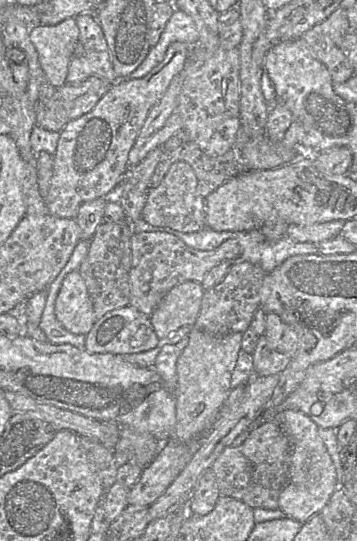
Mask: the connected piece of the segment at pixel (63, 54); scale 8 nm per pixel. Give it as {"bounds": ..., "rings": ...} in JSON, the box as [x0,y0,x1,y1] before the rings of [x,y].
{"bounds":[29,17,79,87],"rings":[[[73,17],[55,25],[41,25],[29,31],[40,66],[53,87],[65,83],[79,29]]]}

